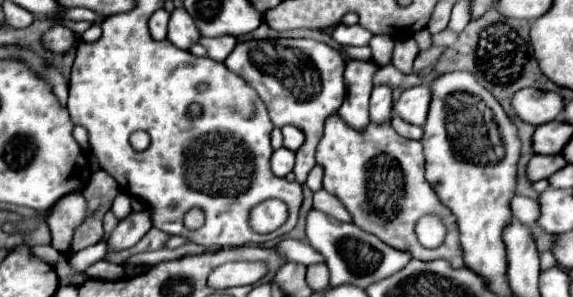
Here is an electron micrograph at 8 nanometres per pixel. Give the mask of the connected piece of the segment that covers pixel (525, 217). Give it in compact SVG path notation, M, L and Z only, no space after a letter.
M514 196L512 202L510 202L510 210L514 214L514 218L522 224L526 224L531 229L532 234L537 237L542 234L542 228L536 224L536 214L538 214L538 204L536 200L530 200L530 198L524 198L524 196Z

